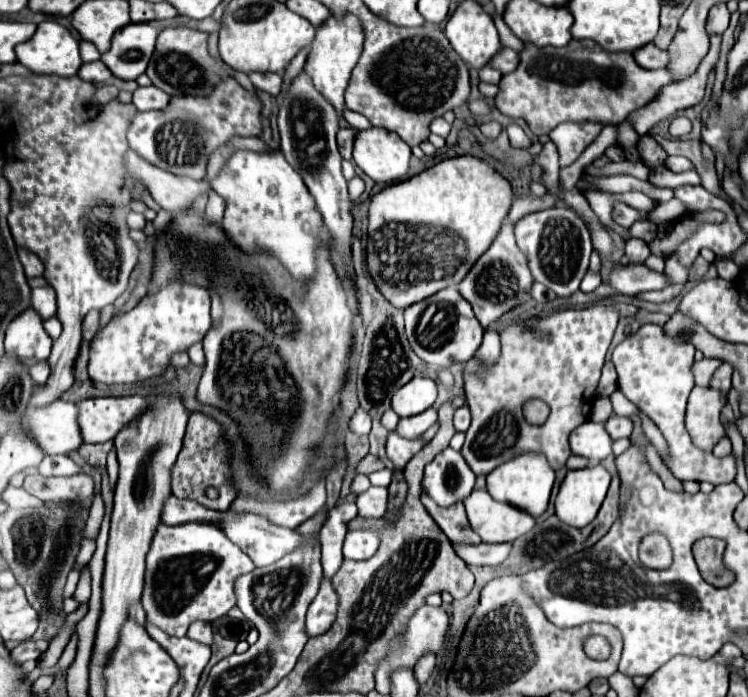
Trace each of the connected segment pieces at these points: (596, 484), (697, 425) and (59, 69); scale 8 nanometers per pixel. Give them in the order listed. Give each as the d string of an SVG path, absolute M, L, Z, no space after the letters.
M600 464L568 470L556 496L556 516L574 528L584 528L598 514L608 486L610 474Z
M694 386L688 400L686 428L692 436L692 442L698 448L712 450L718 438L724 434L724 428L710 428L712 420L720 420L720 410L726 404L726 394L710 388Z
M54 20L40 22L34 38L16 46L16 62L34 74L56 74L62 78L74 76L82 66L78 42Z

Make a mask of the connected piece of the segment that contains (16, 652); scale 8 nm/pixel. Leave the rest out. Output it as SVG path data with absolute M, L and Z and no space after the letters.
M26 640L20 642L14 650L12 650L12 658L18 664L24 664L26 660L38 660L38 656L48 648L50 640Z

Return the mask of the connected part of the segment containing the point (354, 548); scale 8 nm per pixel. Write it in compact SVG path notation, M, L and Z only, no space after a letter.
M370 528L350 530L344 540L344 558L366 560L378 550L378 546L380 546L378 530L370 530Z

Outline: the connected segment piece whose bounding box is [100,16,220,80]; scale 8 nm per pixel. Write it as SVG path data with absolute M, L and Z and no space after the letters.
M176 16L172 20L162 20L162 22L142 22L142 24L128 24L120 30L114 32L114 38L112 38L112 46L108 52L104 52L100 56L100 60L108 66L108 70L120 78L120 80L136 80L140 74L144 74L146 66L148 66L148 60L154 52L154 44L156 44L156 38L158 34L164 30L164 28L170 28L170 26L188 26L188 28L196 28L196 30L204 30L204 32L216 32L220 30L220 22L216 22L214 18L206 18L206 20L190 20L186 16Z

